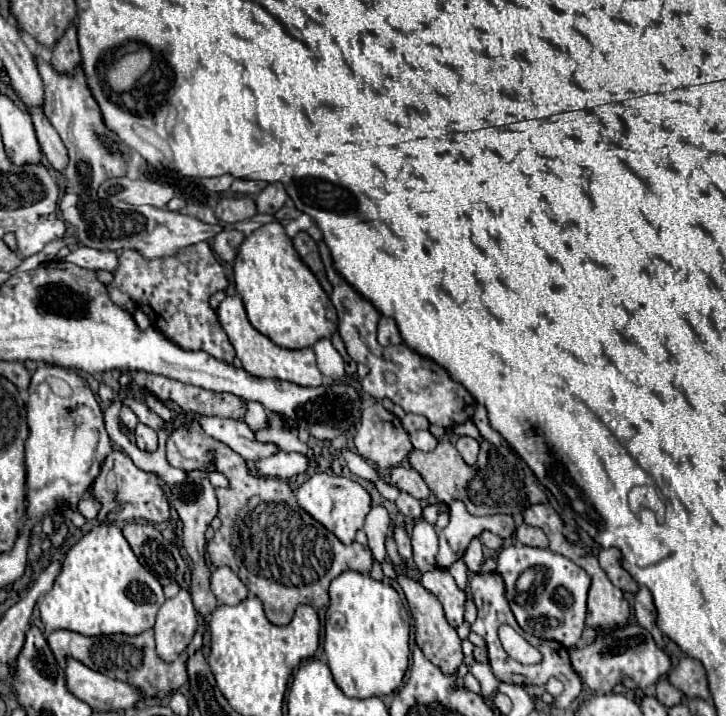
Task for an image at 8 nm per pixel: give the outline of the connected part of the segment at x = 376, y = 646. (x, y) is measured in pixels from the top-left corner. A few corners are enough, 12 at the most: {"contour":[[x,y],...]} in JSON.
{"contour":[[390,582],[330,584],[324,652],[350,698],[392,694],[410,618]]}

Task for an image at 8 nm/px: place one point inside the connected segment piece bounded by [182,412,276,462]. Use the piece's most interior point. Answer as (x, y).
(234, 433)

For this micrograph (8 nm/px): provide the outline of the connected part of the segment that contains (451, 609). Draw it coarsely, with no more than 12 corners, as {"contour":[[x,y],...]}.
{"contour":[[446,570],[422,574],[420,582],[444,606],[448,624],[464,622],[466,594]]}

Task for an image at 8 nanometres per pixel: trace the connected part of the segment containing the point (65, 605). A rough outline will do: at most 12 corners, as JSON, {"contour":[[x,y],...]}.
{"contour":[[116,524],[76,542],[44,634],[136,636],[164,604]]}

